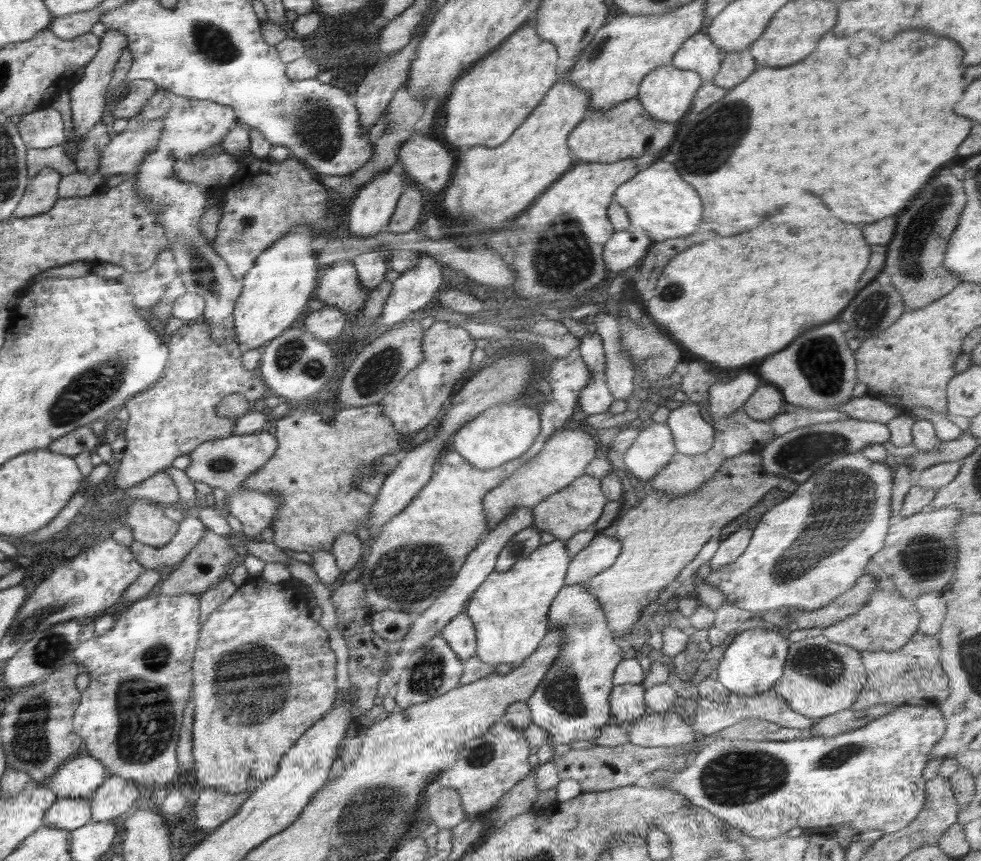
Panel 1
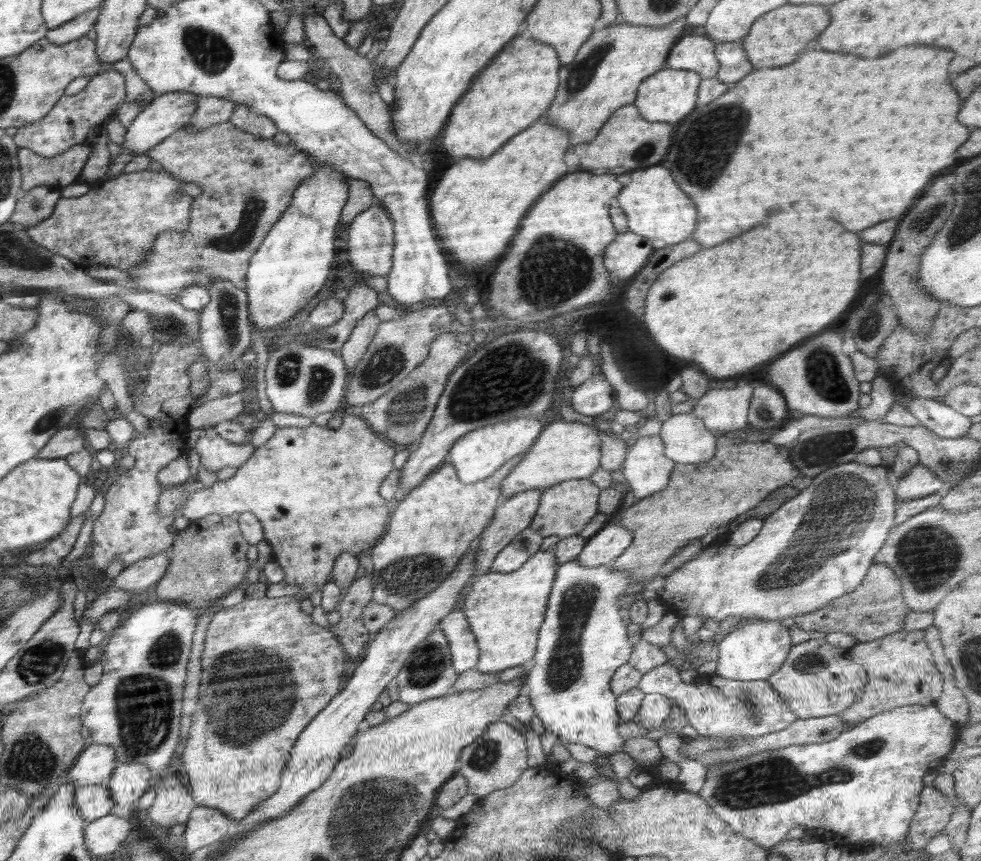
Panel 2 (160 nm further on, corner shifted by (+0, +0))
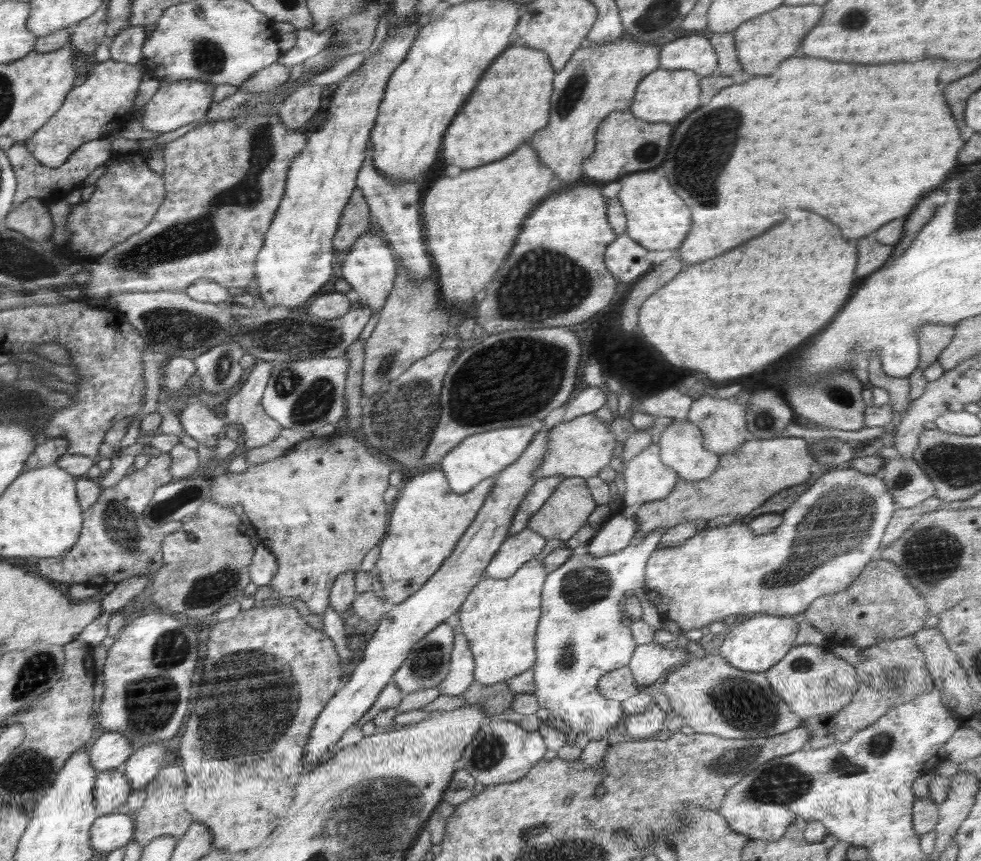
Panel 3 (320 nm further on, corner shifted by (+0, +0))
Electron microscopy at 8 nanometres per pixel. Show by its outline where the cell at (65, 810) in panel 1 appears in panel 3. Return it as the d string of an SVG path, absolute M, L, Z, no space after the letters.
M110 769L97 772L93 788L97 800L97 810L102 816L118 812L131 794L131 784L121 769Z

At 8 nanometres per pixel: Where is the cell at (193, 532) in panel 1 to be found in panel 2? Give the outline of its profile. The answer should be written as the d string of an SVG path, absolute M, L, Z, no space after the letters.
M163 550L161 553L126 567L116 574L115 579L111 581L111 586L118 590L145 594L149 586L156 584L168 572L170 556L172 556L171 550Z

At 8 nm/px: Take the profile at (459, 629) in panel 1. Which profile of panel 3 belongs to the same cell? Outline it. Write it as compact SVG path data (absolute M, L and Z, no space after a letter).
M455 631L453 643L448 674L437 686L439 696L462 696L474 681L475 660L468 640L462 633Z

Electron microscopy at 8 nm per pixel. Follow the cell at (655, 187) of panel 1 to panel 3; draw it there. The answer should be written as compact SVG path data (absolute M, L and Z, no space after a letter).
M638 172L622 178L620 188L617 199L627 216L626 234L648 250L675 252L692 226L692 218L689 206L670 188L670 182L656 172Z

